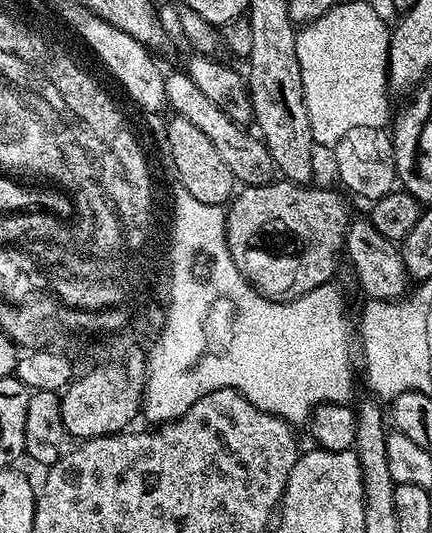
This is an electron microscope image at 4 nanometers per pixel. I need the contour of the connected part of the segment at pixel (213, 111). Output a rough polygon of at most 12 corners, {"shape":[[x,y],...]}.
{"shape":[[186,71],[164,75],[167,108],[193,122],[236,181],[276,179],[263,139],[233,122]]}

